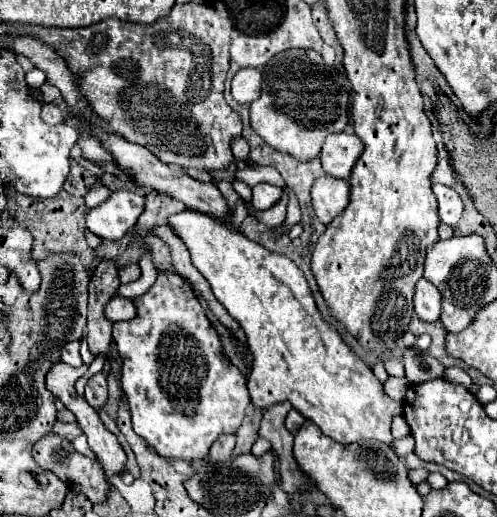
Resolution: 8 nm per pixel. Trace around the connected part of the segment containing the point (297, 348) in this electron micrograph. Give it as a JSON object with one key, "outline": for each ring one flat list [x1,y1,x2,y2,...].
{"outline":[[184,210,172,216,168,224,188,246,192,264,210,282,218,302,246,334,248,348,252,352,248,392,258,410,288,400,292,408,296,408,304,418,312,420,328,438,336,442,352,444,364,438,380,440,384,444,392,442,390,424,392,418,402,416,402,402,386,396,384,386,378,382,374,372,342,342,338,332,322,320,302,272,290,258,266,250,264,246,242,236,238,230,212,220,208,214]]}

